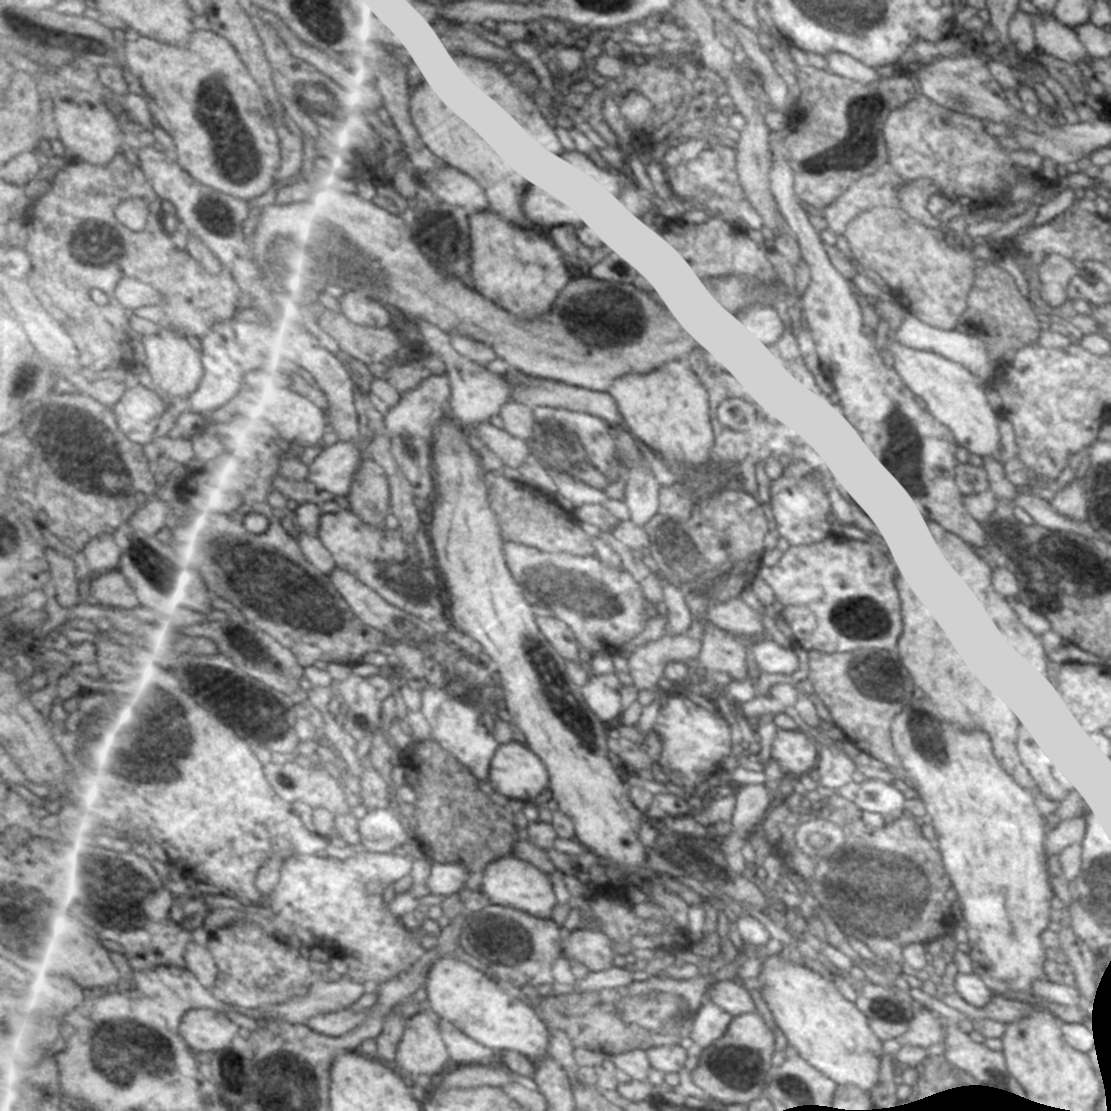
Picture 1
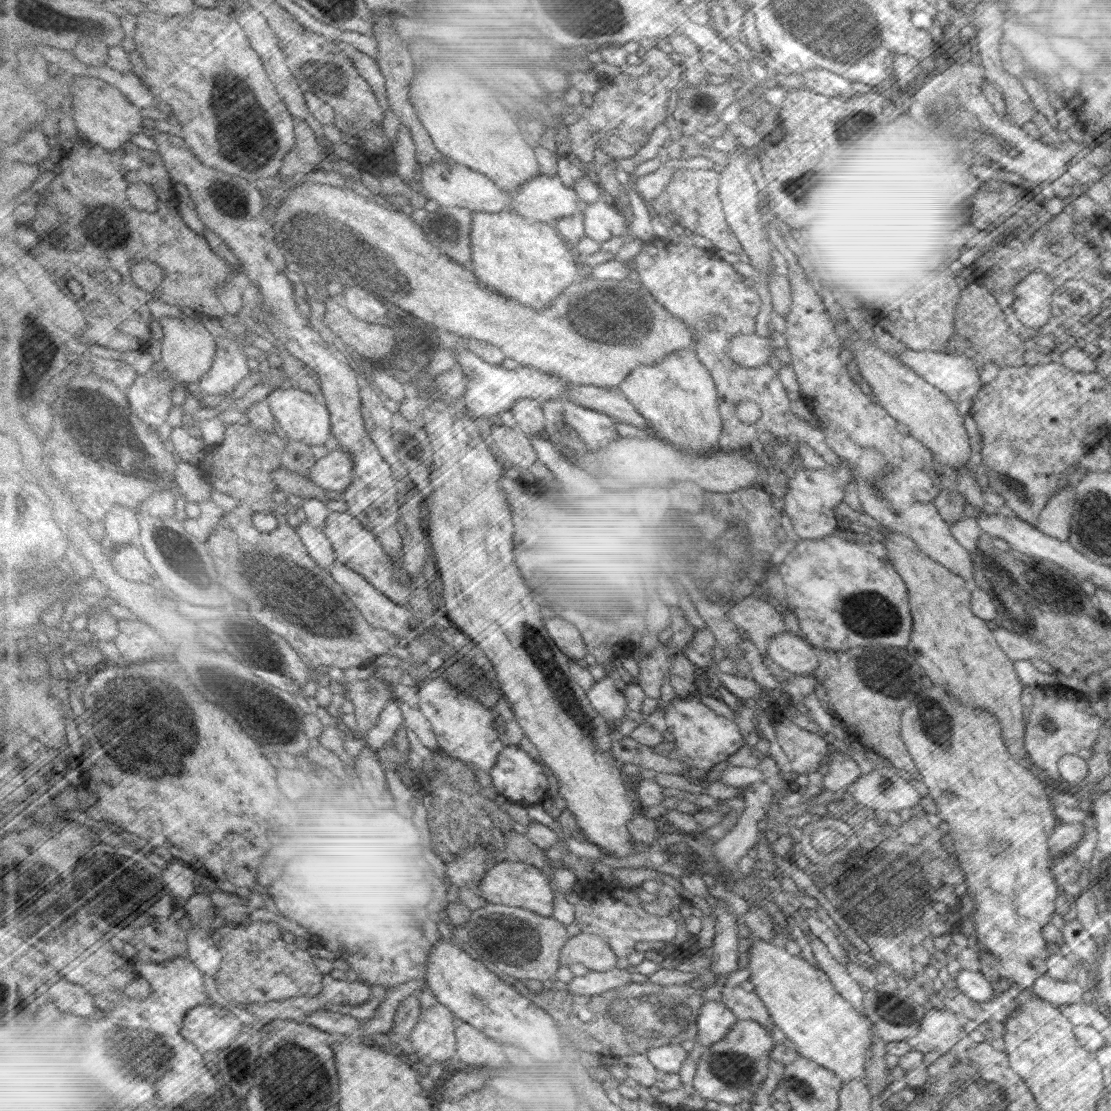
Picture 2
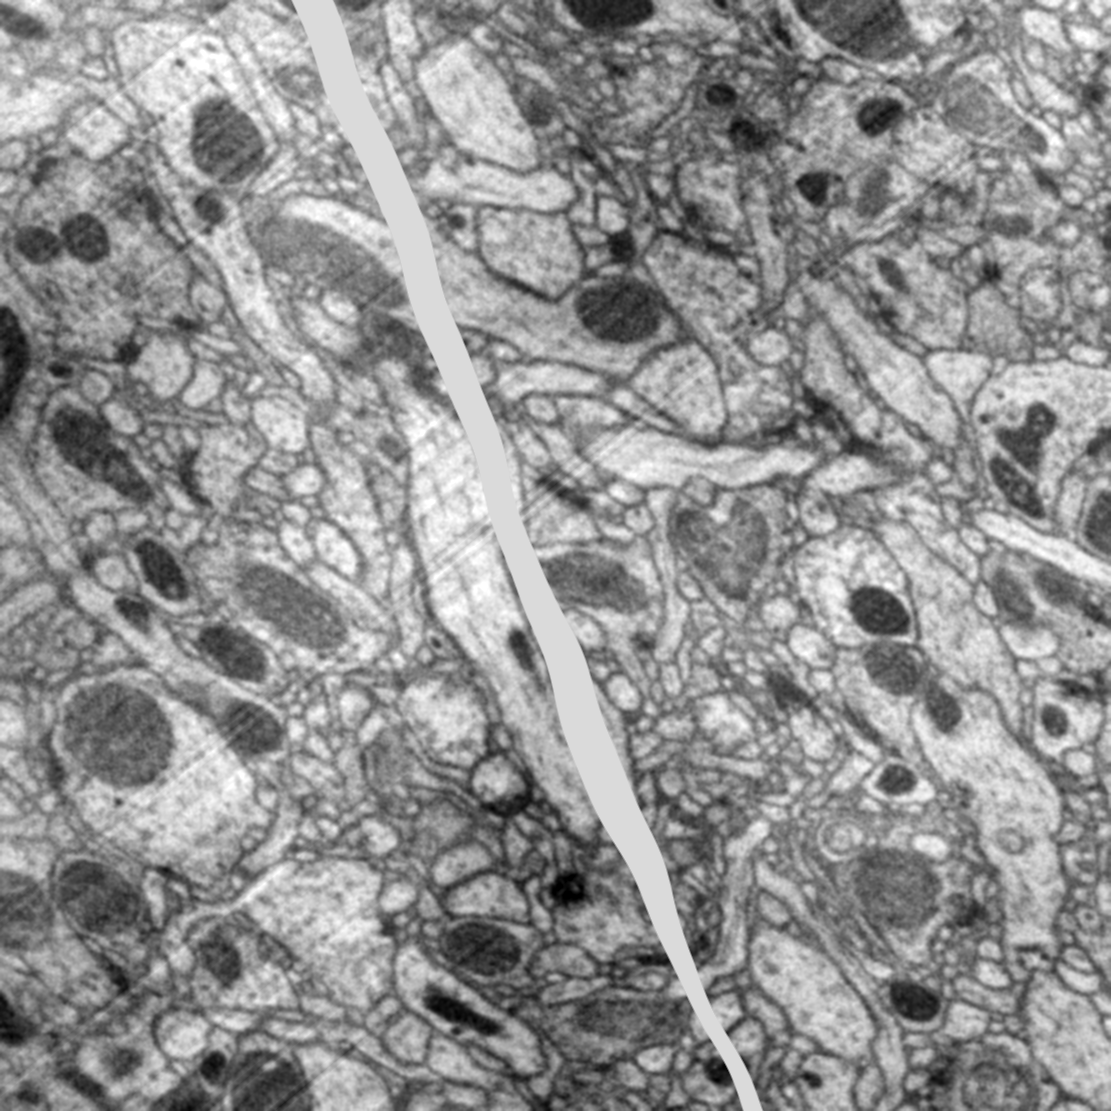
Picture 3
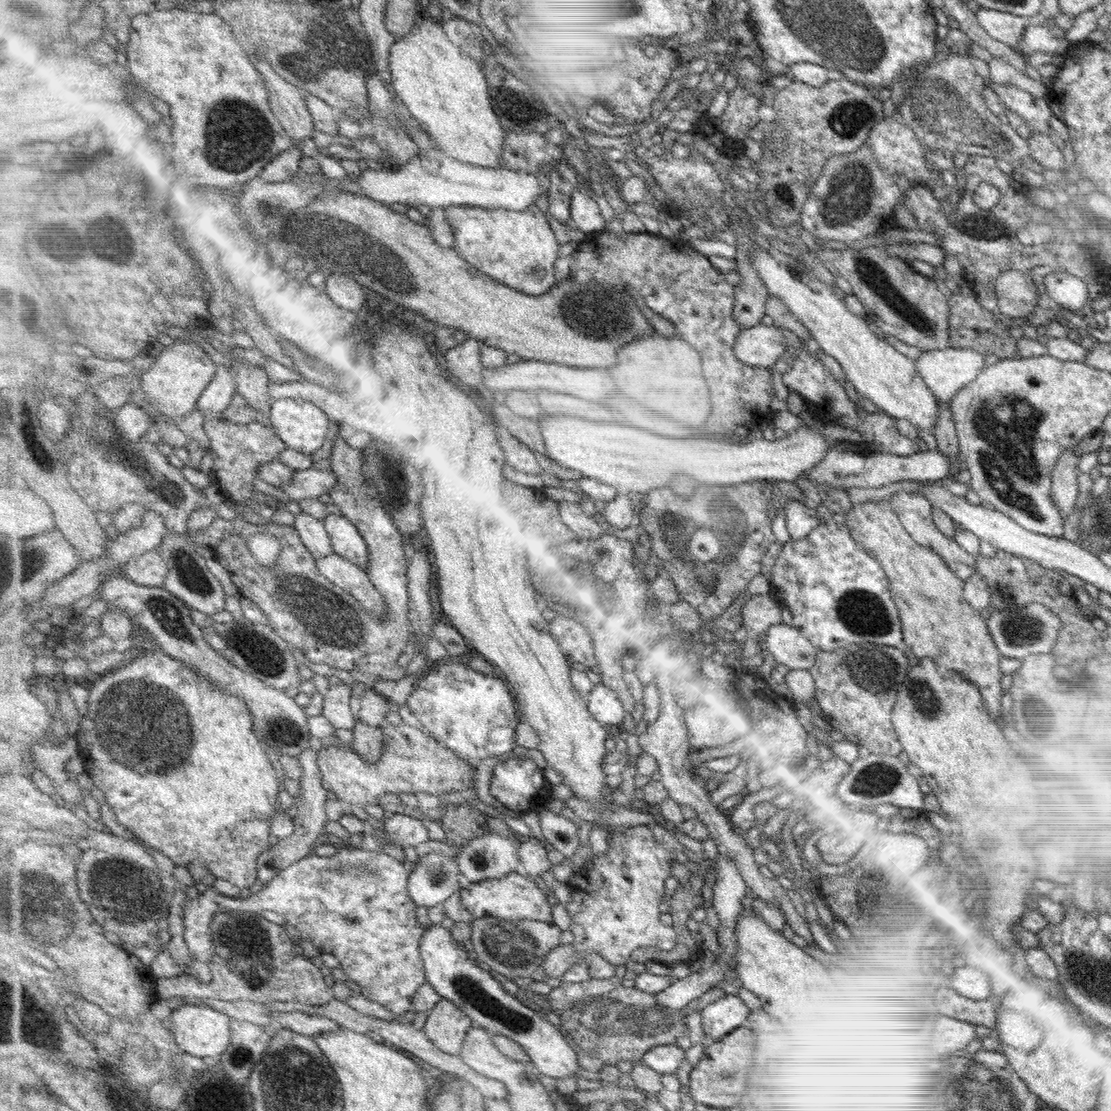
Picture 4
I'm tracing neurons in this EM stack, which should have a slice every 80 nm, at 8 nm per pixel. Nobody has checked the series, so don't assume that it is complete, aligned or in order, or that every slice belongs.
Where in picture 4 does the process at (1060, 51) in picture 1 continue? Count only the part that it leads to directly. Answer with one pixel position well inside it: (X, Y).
(1004, 28)

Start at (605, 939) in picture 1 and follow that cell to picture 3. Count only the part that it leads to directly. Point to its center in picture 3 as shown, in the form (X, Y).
(571, 959)

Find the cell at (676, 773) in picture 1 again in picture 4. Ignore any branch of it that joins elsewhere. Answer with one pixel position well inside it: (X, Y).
(708, 728)

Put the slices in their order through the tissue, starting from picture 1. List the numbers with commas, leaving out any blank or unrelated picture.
1, 2, 3, 4

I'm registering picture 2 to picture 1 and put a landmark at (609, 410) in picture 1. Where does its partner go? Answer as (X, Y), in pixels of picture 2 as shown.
(620, 407)

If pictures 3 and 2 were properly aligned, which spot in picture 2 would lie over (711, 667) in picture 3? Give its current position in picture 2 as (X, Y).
(689, 676)

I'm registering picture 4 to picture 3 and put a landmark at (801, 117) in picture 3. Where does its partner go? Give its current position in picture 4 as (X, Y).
(774, 120)

